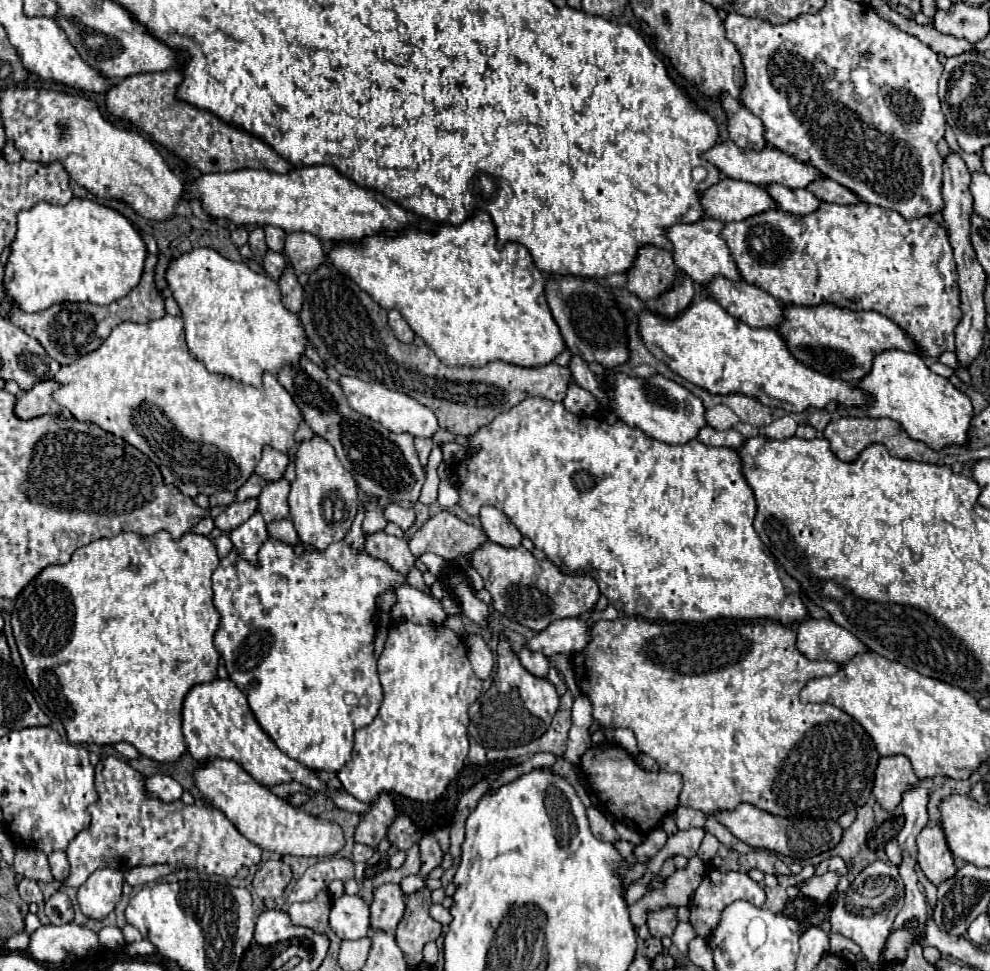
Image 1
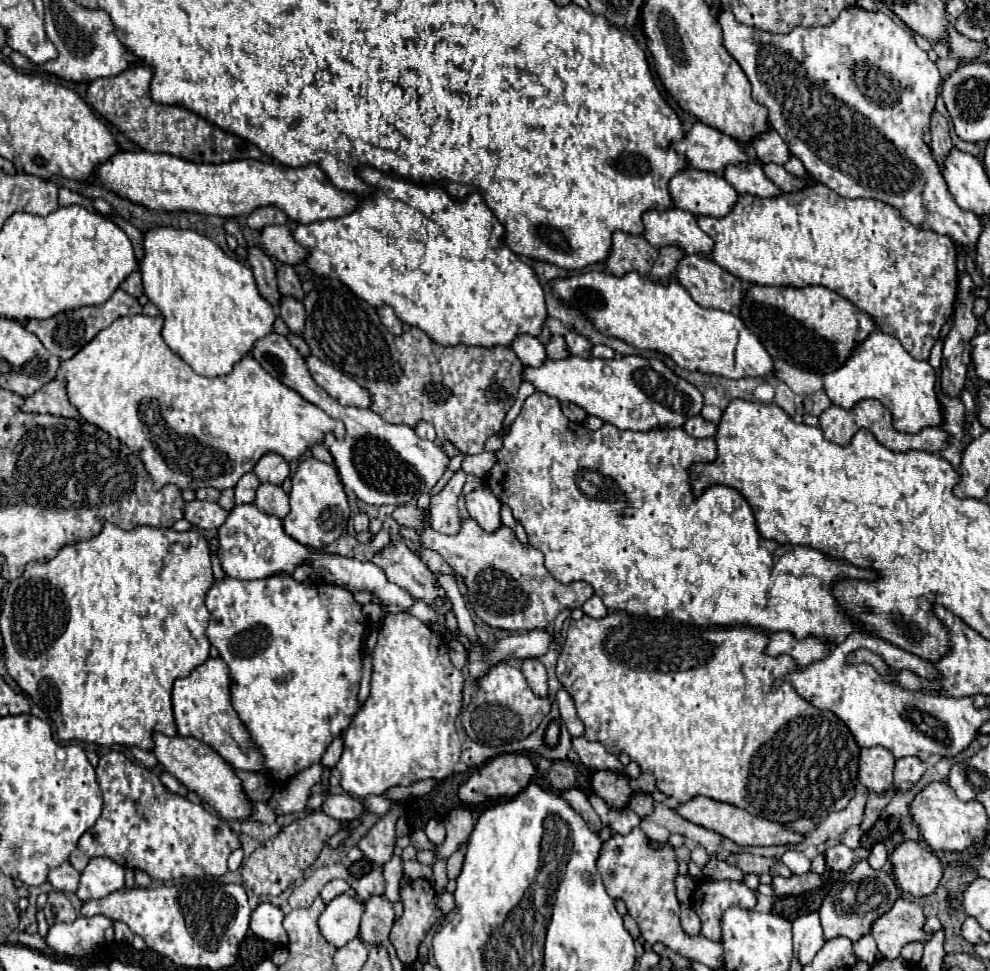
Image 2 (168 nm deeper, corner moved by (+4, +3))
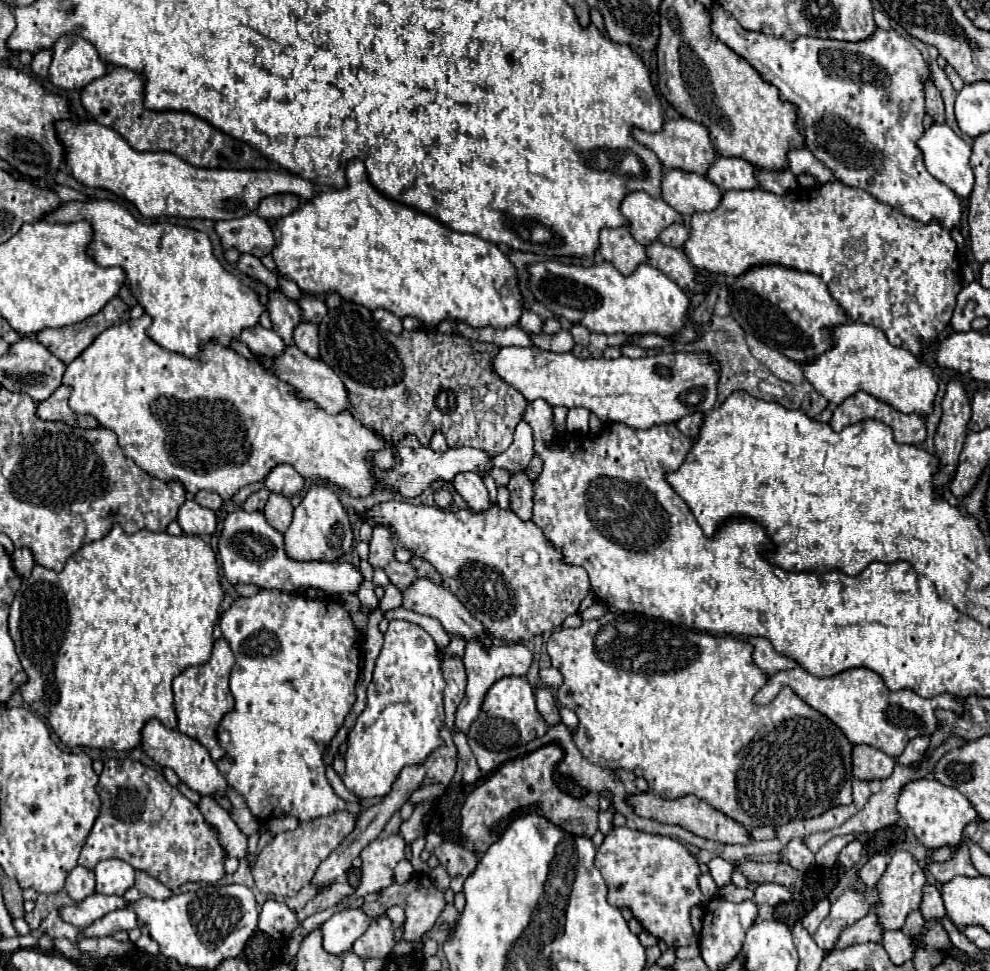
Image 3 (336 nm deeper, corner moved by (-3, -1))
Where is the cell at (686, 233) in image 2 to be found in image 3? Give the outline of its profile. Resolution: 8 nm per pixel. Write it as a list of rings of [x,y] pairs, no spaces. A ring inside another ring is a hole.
[[[636,190],[624,196],[620,204],[622,216],[628,220],[628,230],[640,244],[650,244],[658,234],[682,216],[670,208],[662,198],[654,198],[644,190]]]

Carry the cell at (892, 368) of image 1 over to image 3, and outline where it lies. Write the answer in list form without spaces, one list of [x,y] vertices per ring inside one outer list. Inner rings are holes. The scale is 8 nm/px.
[[[846,322],[832,328],[834,346],[820,354],[814,364],[802,364],[804,378],[822,394],[830,404],[842,404],[848,396],[864,390],[878,400],[892,404],[896,410],[904,414],[920,414],[926,416],[932,412],[932,402],[938,392],[936,378],[930,366],[920,364],[920,360],[904,350],[888,344],[884,332],[880,328],[862,324],[862,322]]]

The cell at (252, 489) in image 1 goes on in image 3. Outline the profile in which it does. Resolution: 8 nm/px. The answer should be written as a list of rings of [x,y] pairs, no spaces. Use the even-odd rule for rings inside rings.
[[[262,488],[262,490],[254,492],[254,494],[250,494],[248,500],[242,504],[242,508],[244,508],[246,512],[262,512],[264,506],[266,506],[268,496],[270,496],[270,490],[268,490],[268,488]]]

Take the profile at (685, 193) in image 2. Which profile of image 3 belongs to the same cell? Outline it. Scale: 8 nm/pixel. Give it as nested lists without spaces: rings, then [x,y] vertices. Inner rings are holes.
[[[664,170],[660,188],[662,200],[682,216],[714,210],[722,196],[722,190],[716,188],[708,178],[684,170]]]

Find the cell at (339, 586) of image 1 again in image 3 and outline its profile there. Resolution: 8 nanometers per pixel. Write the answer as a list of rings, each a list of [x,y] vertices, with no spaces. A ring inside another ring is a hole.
[[[262,590],[252,598],[232,602],[230,610],[220,618],[224,638],[236,656],[230,674],[230,690],[234,708],[218,728],[216,738],[224,748],[224,758],[216,760],[226,782],[246,800],[256,820],[266,822],[276,816],[294,816],[296,820],[312,820],[330,816],[338,810],[358,814],[360,804],[338,798],[324,776],[324,750],[350,712],[356,694],[354,686],[360,672],[360,638],[350,614],[334,600],[312,600],[304,594],[288,594],[280,590]]]

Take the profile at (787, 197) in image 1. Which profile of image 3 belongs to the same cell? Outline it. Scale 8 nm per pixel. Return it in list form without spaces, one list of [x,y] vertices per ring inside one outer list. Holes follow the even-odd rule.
[[[716,156],[704,174],[720,190],[752,190],[756,188],[756,168],[740,158]]]

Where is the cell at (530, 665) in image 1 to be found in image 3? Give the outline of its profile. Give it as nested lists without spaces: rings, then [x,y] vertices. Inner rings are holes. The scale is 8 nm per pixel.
[[[540,688],[540,690],[536,690],[536,704],[538,704],[538,712],[542,714],[542,718],[546,720],[548,726],[556,726],[556,724],[560,724],[558,708],[556,708],[554,696],[550,694],[548,688]]]

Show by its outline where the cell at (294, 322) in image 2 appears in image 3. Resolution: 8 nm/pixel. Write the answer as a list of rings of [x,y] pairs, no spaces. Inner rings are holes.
[[[300,322],[294,330],[294,344],[308,356],[320,358],[318,350],[318,326],[312,322]]]

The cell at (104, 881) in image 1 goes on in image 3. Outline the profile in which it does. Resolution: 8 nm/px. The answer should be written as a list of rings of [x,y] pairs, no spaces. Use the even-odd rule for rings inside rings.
[[[118,858],[102,860],[94,868],[96,872],[96,890],[100,894],[116,894],[122,896],[130,886],[134,886],[136,870]]]

